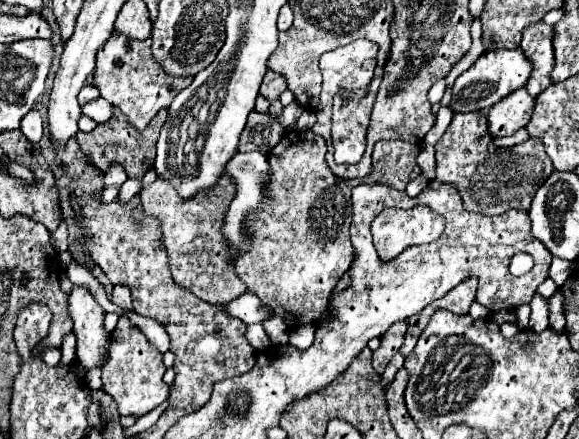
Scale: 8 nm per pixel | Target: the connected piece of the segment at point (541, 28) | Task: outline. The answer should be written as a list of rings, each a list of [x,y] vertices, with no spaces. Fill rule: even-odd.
[[[538,21],[526,27],[526,33],[520,41],[520,49],[526,53],[526,59],[534,63],[534,71],[530,73],[530,81],[526,89],[536,97],[540,95],[552,81],[550,73],[554,67],[554,51],[552,51],[552,27],[544,21]]]

